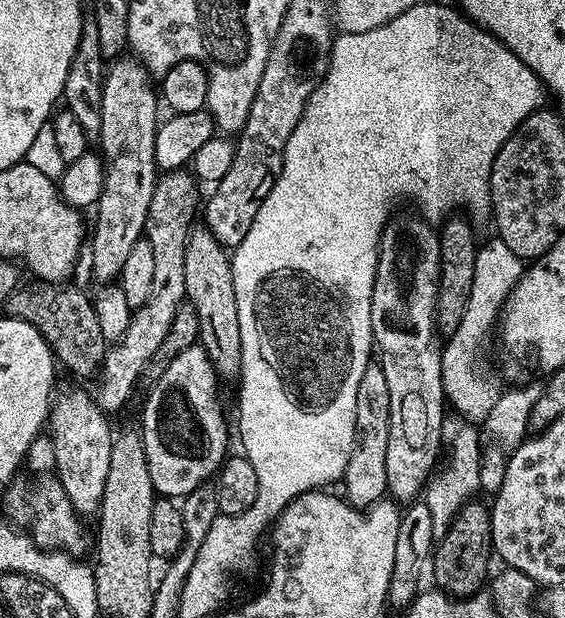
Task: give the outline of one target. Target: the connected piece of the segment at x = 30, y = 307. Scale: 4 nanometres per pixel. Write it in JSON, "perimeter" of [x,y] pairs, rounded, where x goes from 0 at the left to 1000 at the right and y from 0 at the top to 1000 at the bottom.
{"perimeter":[[[53,453],[48,463],[46,458],[34,461],[28,471],[30,513],[71,536],[108,591],[112,586],[138,612],[165,613],[181,597],[191,555],[184,537],[177,537],[177,518],[166,503],[161,477],[152,477],[138,463],[124,461],[122,455],[73,453]]]}

